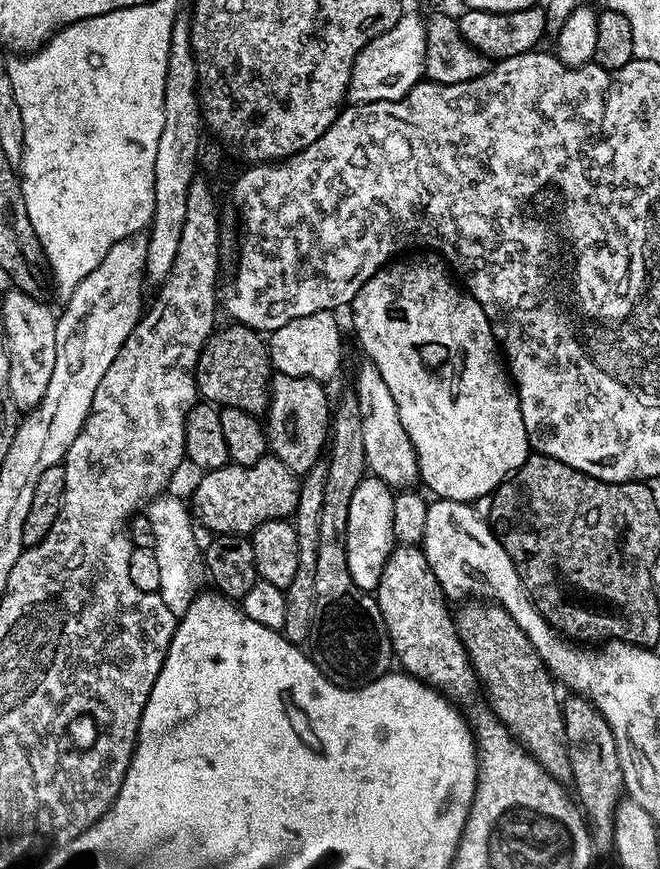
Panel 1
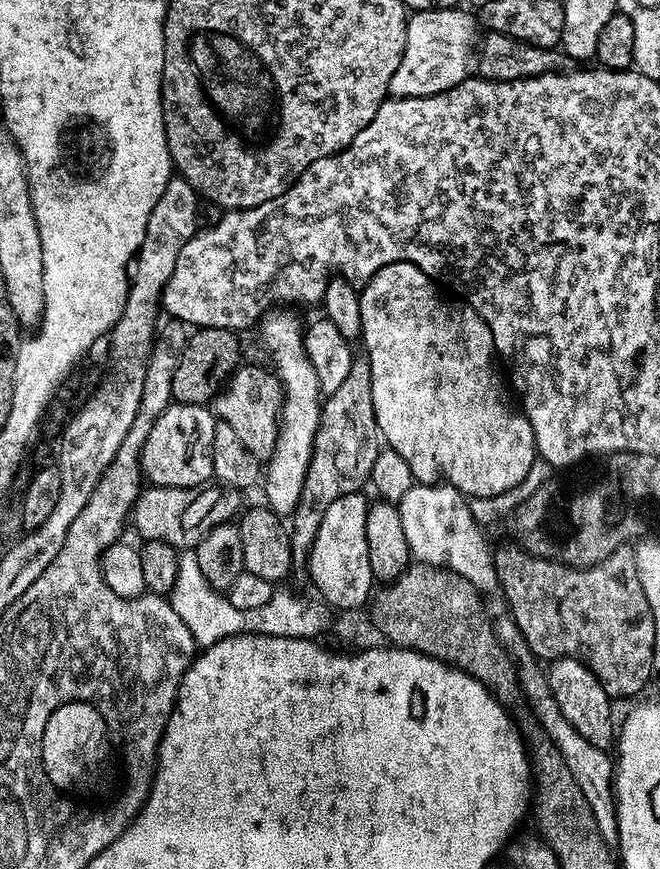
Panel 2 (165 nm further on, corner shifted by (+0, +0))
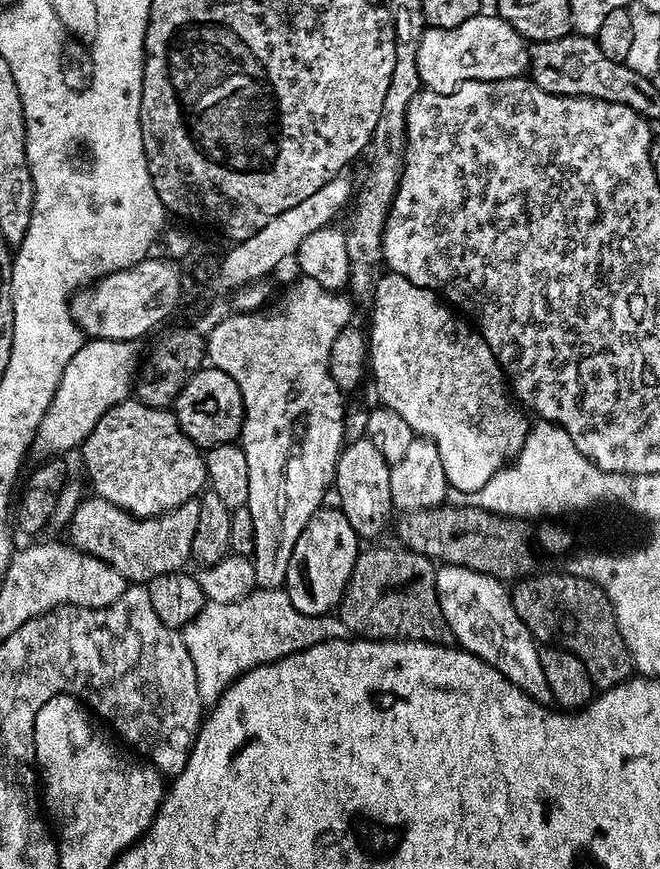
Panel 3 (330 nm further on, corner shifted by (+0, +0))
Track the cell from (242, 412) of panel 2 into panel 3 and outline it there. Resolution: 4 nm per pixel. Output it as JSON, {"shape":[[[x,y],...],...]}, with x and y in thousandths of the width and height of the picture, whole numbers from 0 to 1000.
{"shape":[[[305,421],[268,453],[264,478],[298,516],[314,518],[327,511],[348,511],[362,503],[370,487],[367,453],[348,430],[320,421]]]}

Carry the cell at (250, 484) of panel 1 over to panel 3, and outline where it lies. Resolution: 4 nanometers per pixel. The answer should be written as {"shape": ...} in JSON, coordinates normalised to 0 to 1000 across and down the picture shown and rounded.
{"shape":[[[141,570],[139,575],[127,575],[109,586],[109,596],[100,604],[102,620],[112,631],[124,635],[145,640],[155,647],[161,647],[179,656],[194,670],[226,670],[256,659],[271,659],[279,648],[286,648],[291,639],[291,625],[294,624],[294,609],[300,605],[302,574],[292,573],[264,587],[248,589],[242,594],[220,594],[208,596],[195,589],[186,589],[179,582],[153,571]]]}

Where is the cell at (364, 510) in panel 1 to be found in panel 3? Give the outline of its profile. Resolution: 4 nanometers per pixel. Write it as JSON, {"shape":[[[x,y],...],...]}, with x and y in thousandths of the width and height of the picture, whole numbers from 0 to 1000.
{"shape":[[[486,583],[470,601],[464,601],[458,614],[452,614],[430,666],[445,702],[471,709],[495,709],[514,696],[542,639],[542,618],[530,601],[514,583],[497,583]]]}

